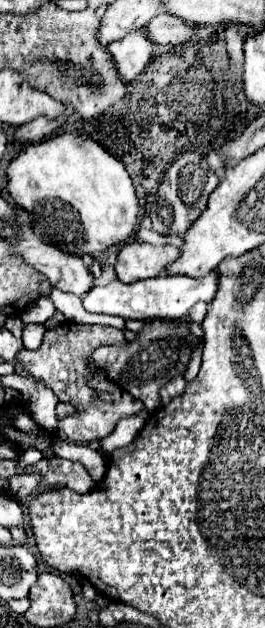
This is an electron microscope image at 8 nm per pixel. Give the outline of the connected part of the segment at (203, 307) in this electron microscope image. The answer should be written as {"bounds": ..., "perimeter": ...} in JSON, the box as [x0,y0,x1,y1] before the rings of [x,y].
{"bounds":[187,302,207,324],"perimeter":[[[199,302],[199,304],[195,304],[195,306],[191,308],[191,312],[187,314],[187,320],[201,324],[203,318],[205,318],[205,314],[207,314],[207,304],[205,304],[205,302]]]}

